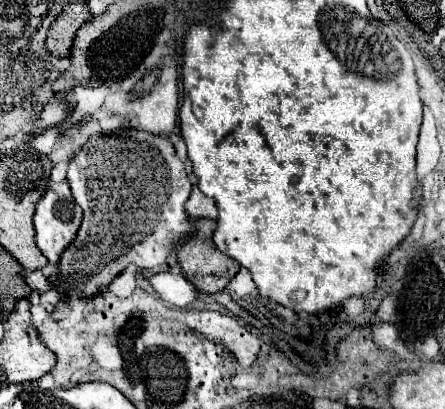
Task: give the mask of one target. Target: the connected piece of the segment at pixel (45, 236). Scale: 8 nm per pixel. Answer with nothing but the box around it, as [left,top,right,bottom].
[34,182,82,266]

